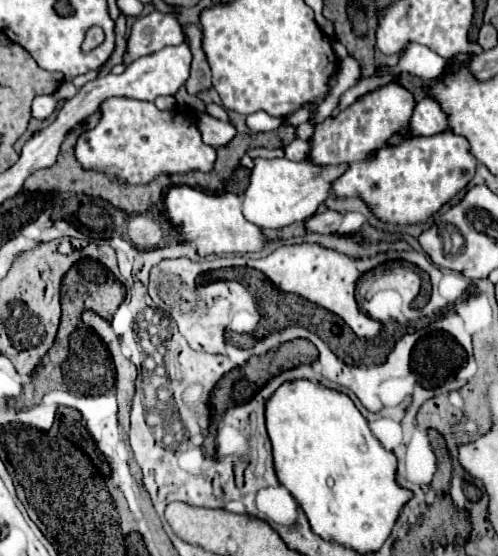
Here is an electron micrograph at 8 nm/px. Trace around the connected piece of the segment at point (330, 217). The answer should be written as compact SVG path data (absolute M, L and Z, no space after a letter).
M322 211L322 213L316 213L312 215L304 227L308 233L336 233L338 227L340 227L340 221L342 221L344 215L340 215L338 211Z

